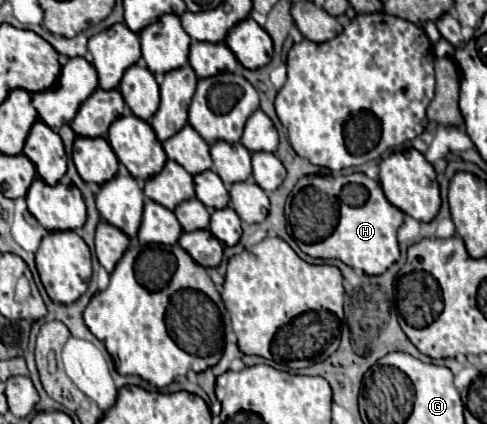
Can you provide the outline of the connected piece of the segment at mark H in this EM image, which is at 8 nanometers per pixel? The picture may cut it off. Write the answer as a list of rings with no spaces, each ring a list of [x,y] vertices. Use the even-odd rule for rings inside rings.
[[[351,173],[351,175],[315,175],[313,185],[323,189],[339,199],[339,223],[333,233],[319,241],[319,243],[298,242],[299,247],[319,259],[341,259],[353,269],[361,269],[367,275],[381,275],[399,259],[399,245],[397,245],[397,229],[401,227],[405,213],[391,205],[375,179],[369,179],[365,173]]]

